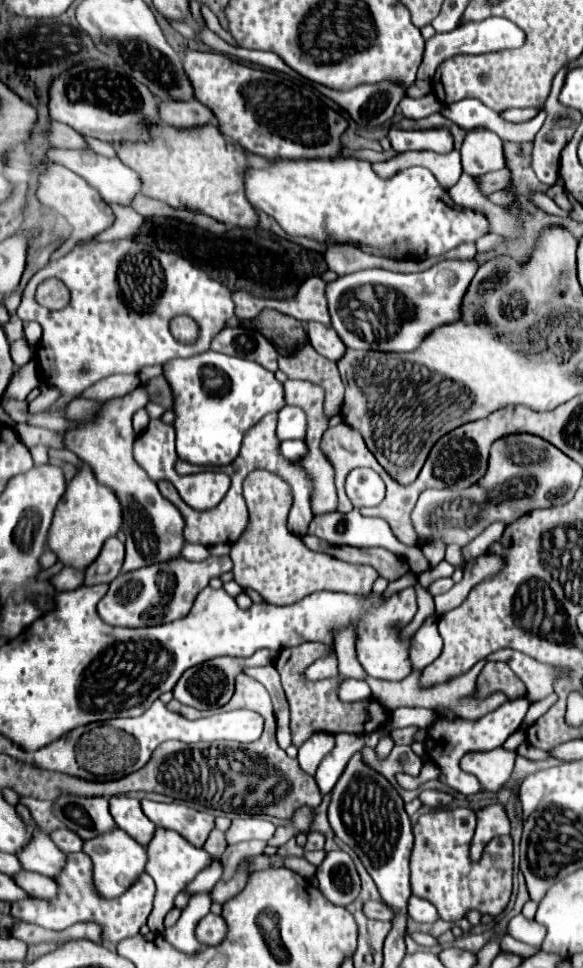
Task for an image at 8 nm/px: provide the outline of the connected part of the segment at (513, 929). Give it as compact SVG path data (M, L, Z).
M523 914L511 918L507 932L517 938L519 942L531 944L531 946L541 946L543 938L545 938L545 926L537 924L535 920L527 920Z

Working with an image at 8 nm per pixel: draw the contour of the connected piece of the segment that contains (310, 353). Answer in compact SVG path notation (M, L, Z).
M309 342L297 344L289 356L281 356L279 370L291 380L307 380L321 386L325 390L325 416L334 416L341 410L343 382L337 364L317 354Z

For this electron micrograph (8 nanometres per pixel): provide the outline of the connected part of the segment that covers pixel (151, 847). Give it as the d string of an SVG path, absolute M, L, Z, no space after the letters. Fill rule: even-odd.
M157 828L157 832L153 834L153 840L147 844L147 854L149 854L149 862L147 862L147 868L145 872L155 880L155 886L157 886L157 892L155 892L155 906L153 906L153 912L149 916L149 930L151 932L157 932L161 934L163 932L163 918L165 914L173 908L173 900L175 896L187 886L187 882L193 880L193 876L203 870L207 864L209 864L209 854L201 848L195 848L193 844L189 844L185 838L181 838L177 832L173 830L163 830L163 828Z

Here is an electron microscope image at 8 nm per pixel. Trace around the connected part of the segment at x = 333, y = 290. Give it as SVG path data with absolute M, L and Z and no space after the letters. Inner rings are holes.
M475 258L471 260L441 260L437 262L433 268L425 270L425 272L417 272L417 274L397 274L397 272L389 272L389 270L361 270L361 272L353 272L349 276L339 276L337 280L327 284L325 296L329 302L329 314L331 314L331 324L337 330L339 338L345 342L345 346L349 348L361 348L361 350L383 350L383 352L411 352L419 346L419 342L435 328L447 324L447 322L455 322L461 318L461 300L463 294L471 282L471 278L475 276L479 264ZM362 285L383 285L392 288L398 296L404 299L409 306L405 314L405 321L392 336L384 341L374 341L369 344L369 340L361 340L355 332L342 324L339 315L339 302L341 294L357 288Z

